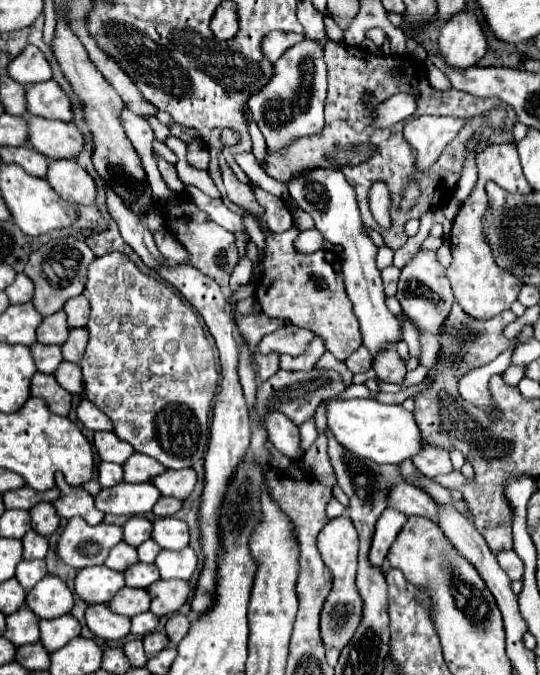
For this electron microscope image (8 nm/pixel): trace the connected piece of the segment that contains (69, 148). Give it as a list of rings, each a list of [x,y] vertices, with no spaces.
[[[27,116],[31,136],[29,144],[41,154],[45,154],[51,160],[71,160],[77,158],[83,152],[85,136],[77,130],[75,124],[67,122],[55,122],[47,118],[35,118]]]

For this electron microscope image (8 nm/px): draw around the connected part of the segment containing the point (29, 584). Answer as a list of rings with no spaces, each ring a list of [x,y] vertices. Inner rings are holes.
[[[21,560],[21,562],[17,564],[15,578],[17,578],[17,582],[19,582],[25,590],[31,590],[45,574],[47,574],[47,570],[45,570],[45,560],[35,560],[35,562]]]

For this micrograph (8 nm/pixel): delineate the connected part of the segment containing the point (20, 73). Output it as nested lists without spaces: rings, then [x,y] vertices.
[[[31,44],[9,64],[9,74],[21,84],[37,84],[53,78],[53,72],[45,54]]]

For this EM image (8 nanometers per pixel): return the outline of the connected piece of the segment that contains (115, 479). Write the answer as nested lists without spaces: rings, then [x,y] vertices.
[[[101,462],[99,464],[99,484],[101,488],[109,488],[115,486],[123,480],[123,470],[119,464],[111,464],[111,462]]]

